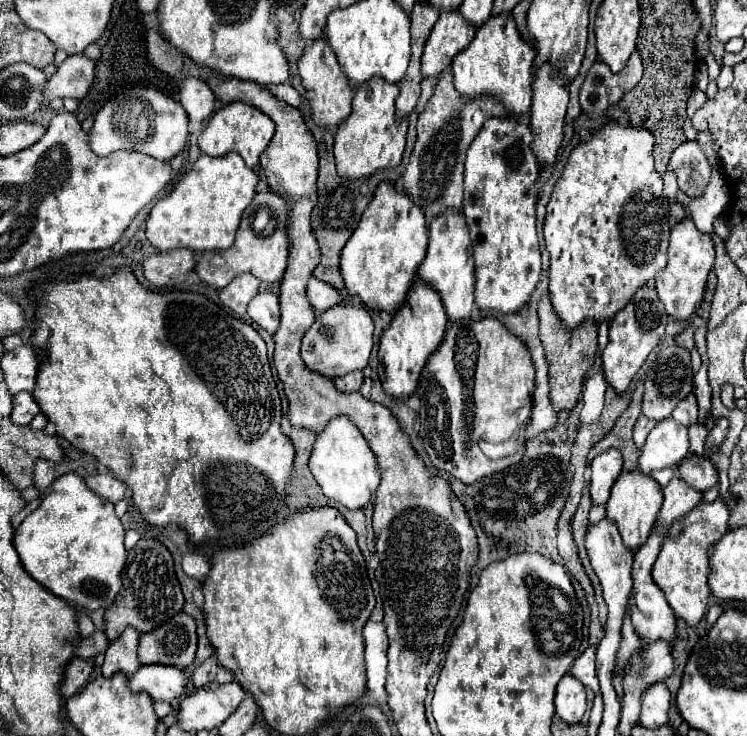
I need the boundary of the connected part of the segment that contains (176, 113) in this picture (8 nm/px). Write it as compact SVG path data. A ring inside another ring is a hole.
M139 85L109 99L95 115L95 123L89 133L91 151L103 157L127 149L151 155L161 161L169 161L183 151L185 141L187 141L187 111L181 107L181 103L153 87Z

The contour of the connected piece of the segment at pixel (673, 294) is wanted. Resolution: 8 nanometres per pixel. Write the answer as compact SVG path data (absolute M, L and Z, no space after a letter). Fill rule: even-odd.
M685 219L683 223L677 223L671 229L671 239L669 239L669 261L665 271L661 271L655 279L655 289L665 305L665 311L669 317L675 321L691 321L691 315L695 313L697 305L703 299L705 293L705 283L707 275L713 267L715 261L715 245L709 235L697 231L691 219Z

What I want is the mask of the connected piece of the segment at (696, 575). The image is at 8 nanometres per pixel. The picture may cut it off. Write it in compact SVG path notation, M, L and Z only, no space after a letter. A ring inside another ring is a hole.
M721 499L709 505L699 503L687 517L683 517L679 523L673 525L671 533L661 545L661 553L653 565L653 581L665 593L667 603L675 611L675 617L687 621L687 625L697 625L707 611L709 601L707 553L709 547L715 541L719 541L727 529L729 529L729 509Z

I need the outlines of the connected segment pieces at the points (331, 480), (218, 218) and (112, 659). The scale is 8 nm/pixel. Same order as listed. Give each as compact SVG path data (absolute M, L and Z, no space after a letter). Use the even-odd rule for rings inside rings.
M347 415L333 417L327 423L327 427L317 435L309 459L309 469L315 481L321 485L323 495L335 503L341 503L351 511L365 507L375 497L375 489L379 485L375 455L369 449L361 431Z
M227 153L225 157L201 155L175 189L153 205L147 219L147 239L157 251L181 247L197 253L225 251L235 241L241 213L255 195L257 179L237 153Z
M127 627L125 633L121 633L115 641L109 643L107 655L101 667L103 677L111 677L113 673L123 673L129 677L139 669L137 641L139 641L139 633L133 631L133 627Z

